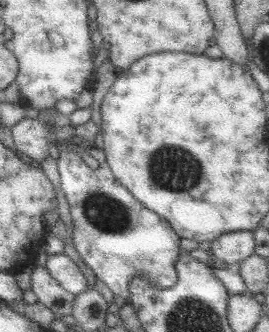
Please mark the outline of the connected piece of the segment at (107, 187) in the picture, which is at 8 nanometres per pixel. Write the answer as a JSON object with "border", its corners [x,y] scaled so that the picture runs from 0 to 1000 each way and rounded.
{"border":[[[331,443],[368,506],[327,500],[283,455],[249,449],[212,476],[227,572],[260,620],[271,672],[268,729],[309,789],[435,889],[476,904],[480,852],[502,828],[539,825],[576,867],[636,867],[662,846],[651,786],[673,714],[580,639],[554,633],[465,566],[394,488],[383,449]]]}

